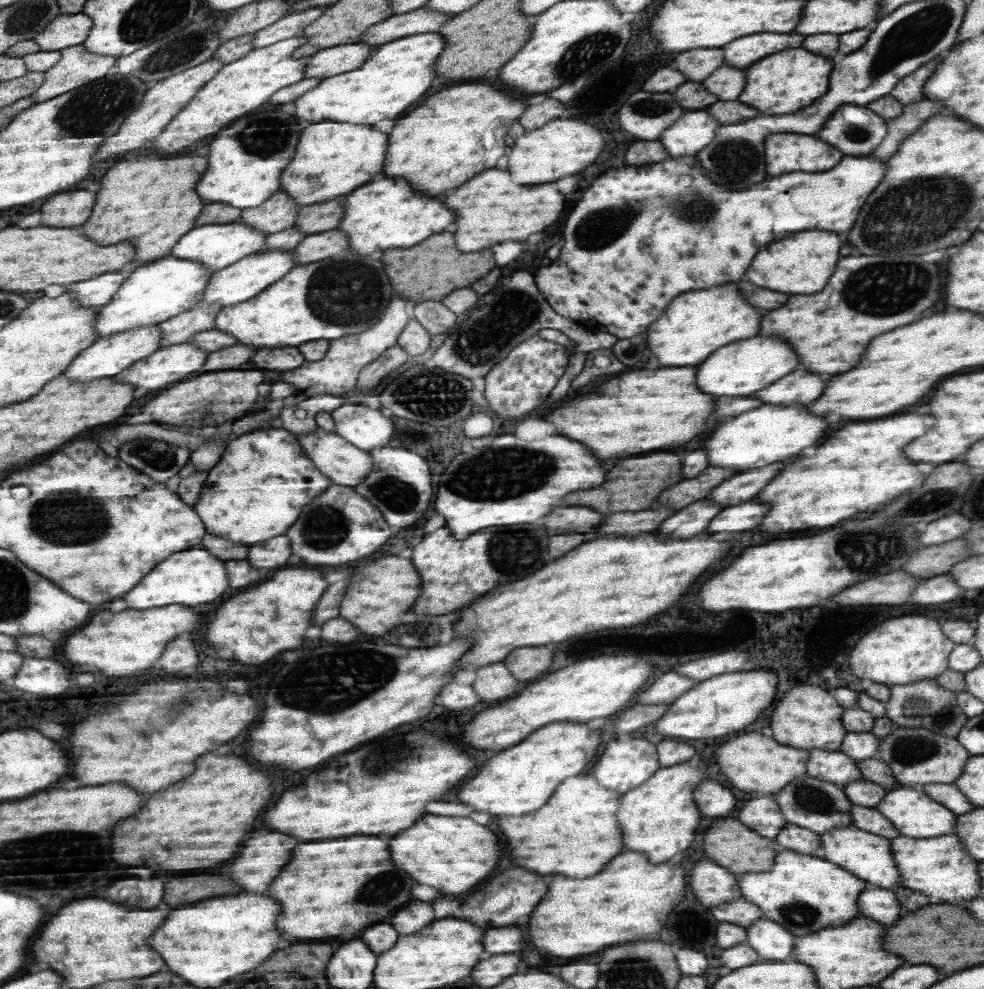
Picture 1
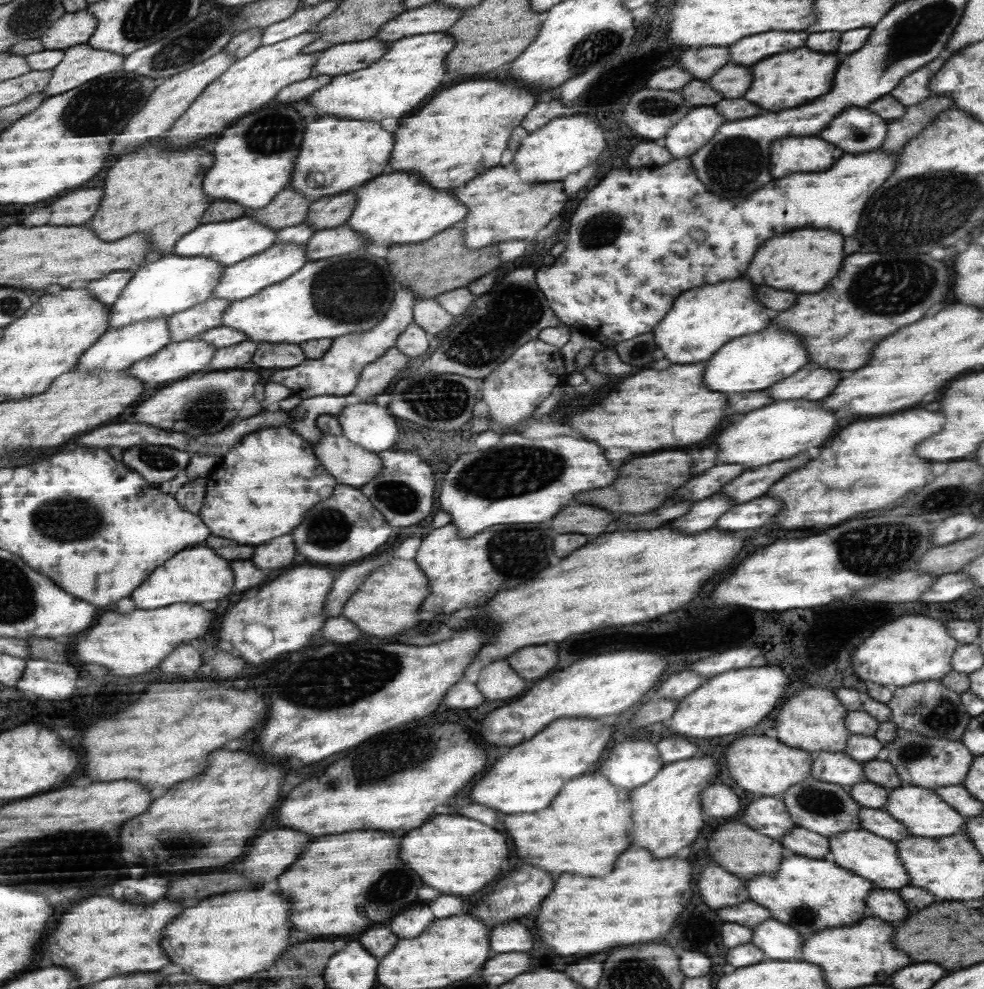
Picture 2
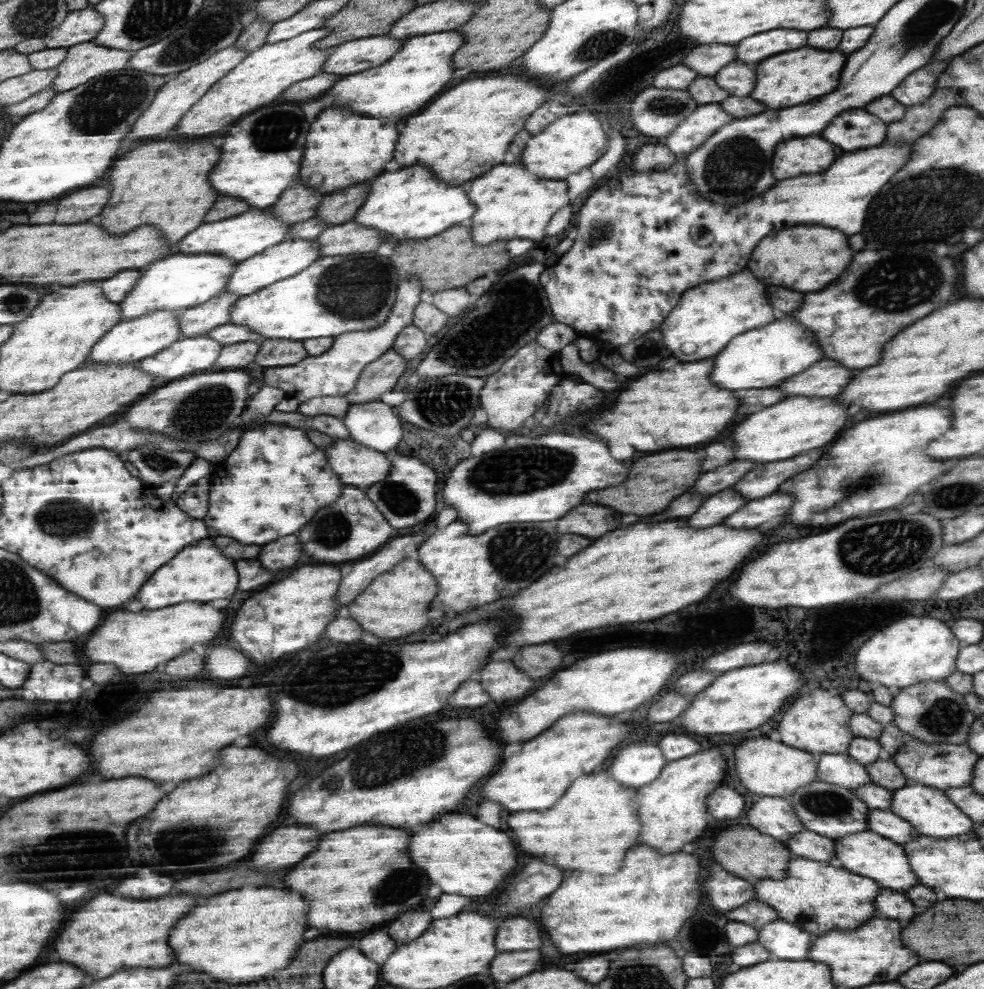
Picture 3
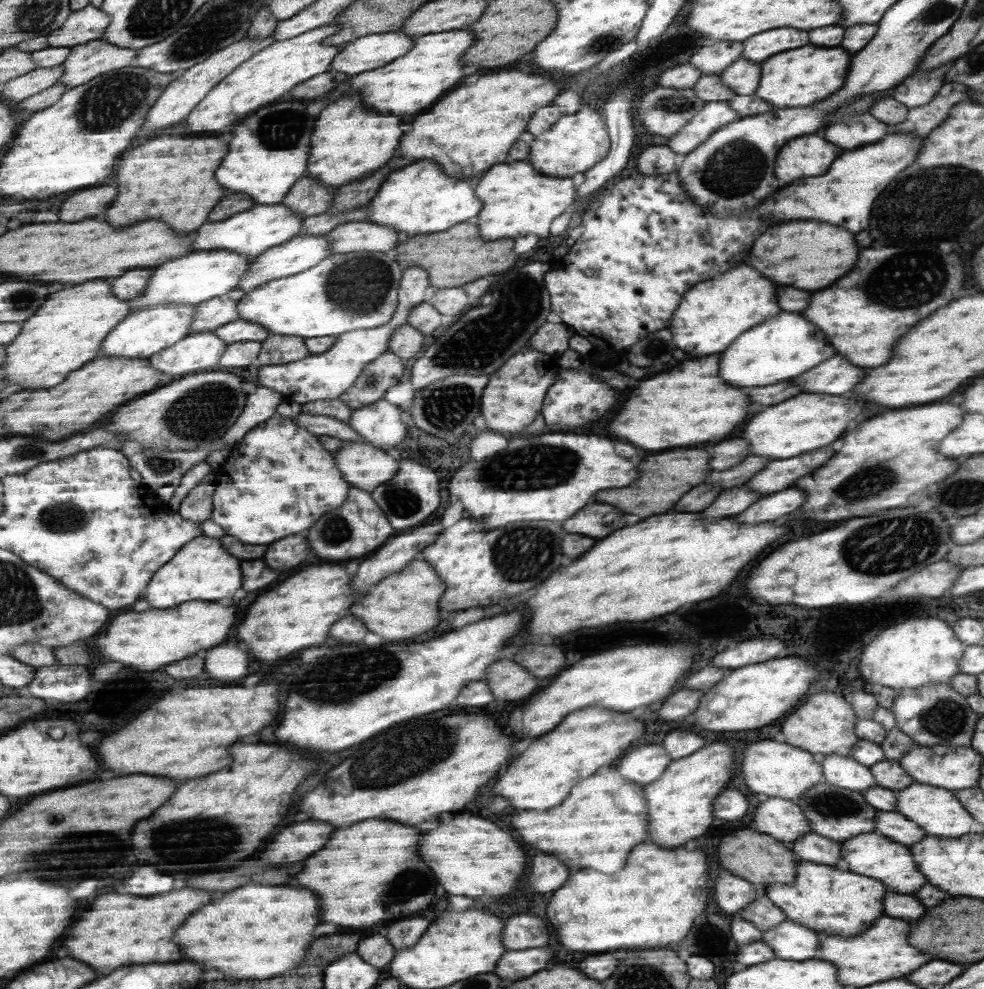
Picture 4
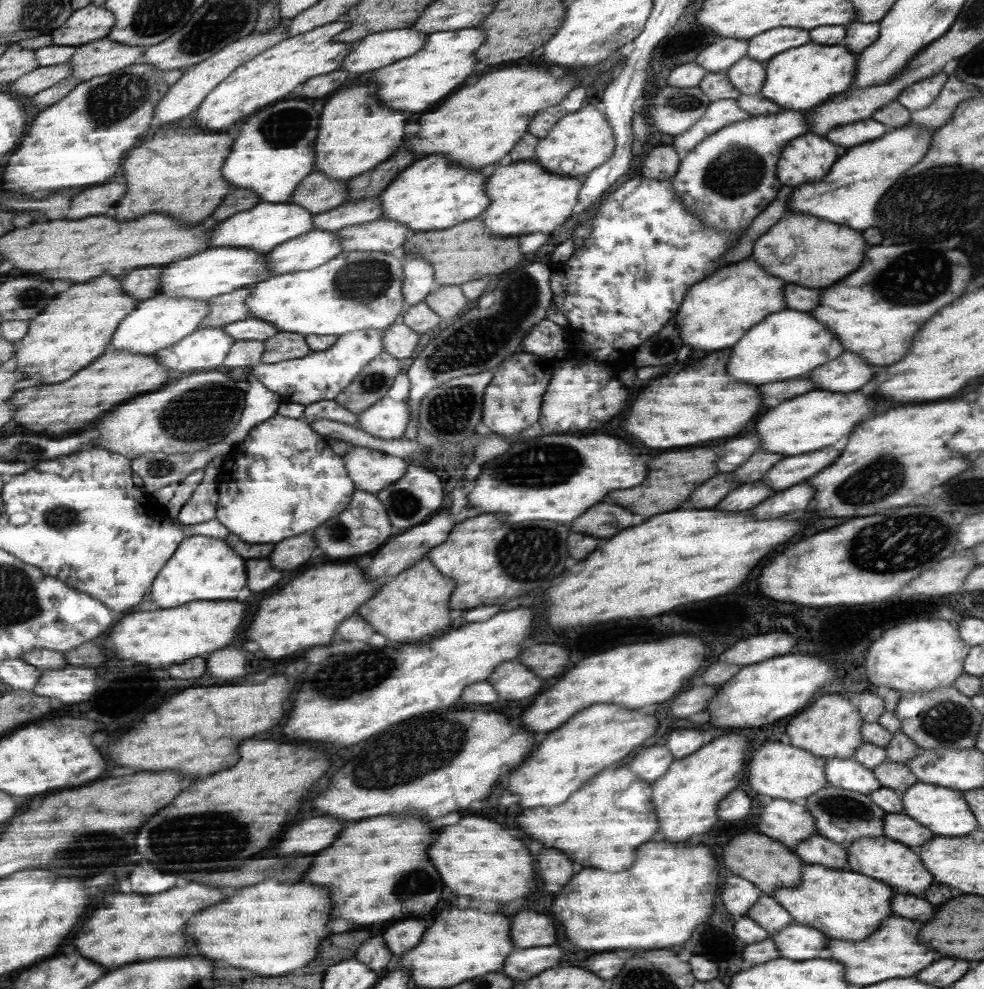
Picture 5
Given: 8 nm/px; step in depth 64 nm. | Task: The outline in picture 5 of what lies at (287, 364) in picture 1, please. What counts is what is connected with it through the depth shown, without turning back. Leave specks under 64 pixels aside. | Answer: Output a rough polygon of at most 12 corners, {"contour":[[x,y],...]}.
{"contour":[[302,334],[266,340],[261,362],[302,358],[311,348]]}

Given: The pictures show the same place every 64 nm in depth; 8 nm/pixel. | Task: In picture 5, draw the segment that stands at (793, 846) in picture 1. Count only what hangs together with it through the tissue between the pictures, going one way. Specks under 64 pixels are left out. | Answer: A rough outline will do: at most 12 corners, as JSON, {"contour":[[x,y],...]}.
{"contour":[[815,834],[794,852],[807,864],[849,866],[847,848]]}

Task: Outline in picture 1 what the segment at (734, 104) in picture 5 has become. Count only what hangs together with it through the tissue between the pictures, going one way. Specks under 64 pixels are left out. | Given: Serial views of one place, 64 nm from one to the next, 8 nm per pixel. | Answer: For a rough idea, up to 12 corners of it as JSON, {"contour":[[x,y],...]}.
{"contour":[[707,109],[686,110],[660,140],[670,157],[702,151],[719,122]]}

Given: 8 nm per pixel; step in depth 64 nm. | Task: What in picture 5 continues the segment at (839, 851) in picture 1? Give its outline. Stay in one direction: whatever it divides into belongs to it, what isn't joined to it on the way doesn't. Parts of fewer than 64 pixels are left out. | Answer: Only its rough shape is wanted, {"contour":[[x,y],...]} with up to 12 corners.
{"contour":[[886,836],[856,840],[852,872],[922,897],[934,883],[916,852]]}

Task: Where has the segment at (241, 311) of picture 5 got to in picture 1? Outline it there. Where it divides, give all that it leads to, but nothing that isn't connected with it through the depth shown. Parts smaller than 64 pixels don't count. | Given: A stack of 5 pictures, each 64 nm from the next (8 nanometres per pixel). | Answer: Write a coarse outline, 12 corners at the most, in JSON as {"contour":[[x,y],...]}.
{"contour":[[201,301],[158,324],[161,346],[214,329],[222,305]]}

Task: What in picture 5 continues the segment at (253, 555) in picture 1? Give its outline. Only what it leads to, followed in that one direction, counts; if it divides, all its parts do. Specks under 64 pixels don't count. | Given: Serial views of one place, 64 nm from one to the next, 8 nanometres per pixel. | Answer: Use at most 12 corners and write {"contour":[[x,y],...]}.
{"contour":[[312,532],[274,548],[270,562],[292,570],[316,556]]}

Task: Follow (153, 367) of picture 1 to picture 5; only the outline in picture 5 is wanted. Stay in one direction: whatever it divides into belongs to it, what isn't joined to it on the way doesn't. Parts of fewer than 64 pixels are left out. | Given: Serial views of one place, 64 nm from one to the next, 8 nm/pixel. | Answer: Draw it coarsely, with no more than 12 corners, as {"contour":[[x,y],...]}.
{"contour":[[200,327],[158,351],[178,372],[222,366],[235,341],[224,327]]}

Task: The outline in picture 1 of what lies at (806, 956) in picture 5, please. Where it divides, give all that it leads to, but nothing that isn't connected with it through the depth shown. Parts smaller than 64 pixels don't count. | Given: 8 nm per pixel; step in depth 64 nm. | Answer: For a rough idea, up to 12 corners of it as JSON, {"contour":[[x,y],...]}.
{"contour":[[772,920],[748,928],[762,960],[794,960],[794,936]]}

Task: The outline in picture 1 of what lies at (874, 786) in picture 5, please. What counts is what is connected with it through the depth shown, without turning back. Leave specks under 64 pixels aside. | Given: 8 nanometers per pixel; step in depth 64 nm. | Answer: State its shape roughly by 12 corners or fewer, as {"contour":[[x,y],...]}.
{"contour":[[808,750],[807,775],[846,786],[861,779],[840,751]]}

